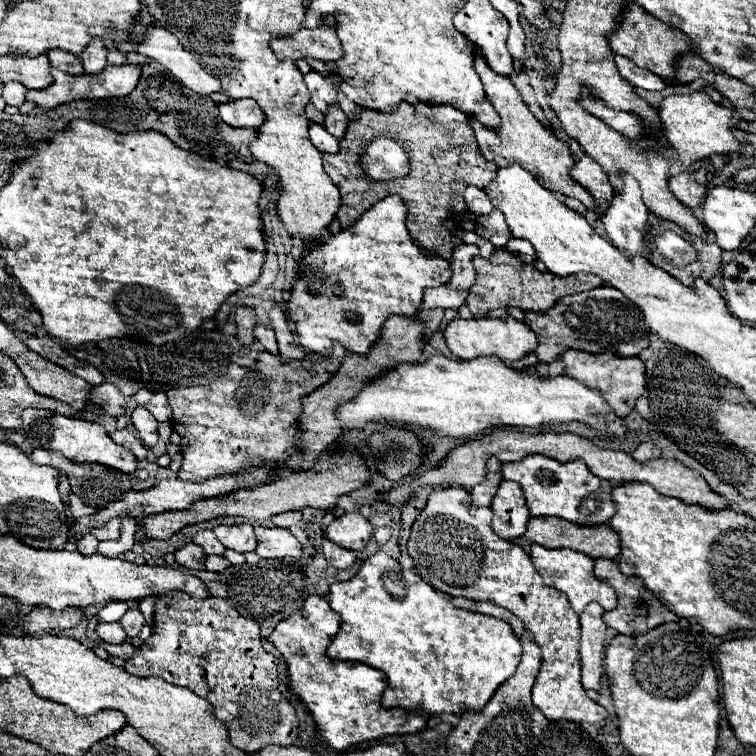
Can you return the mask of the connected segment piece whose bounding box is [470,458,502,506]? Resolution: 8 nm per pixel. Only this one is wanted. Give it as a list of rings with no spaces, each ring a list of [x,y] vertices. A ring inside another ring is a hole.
[[[490,458],[490,460],[488,460],[488,474],[486,474],[484,482],[480,482],[478,486],[474,486],[474,488],[470,490],[472,502],[474,502],[476,506],[490,506],[490,502],[492,502],[498,486],[500,486],[500,482],[502,482],[500,466],[502,466],[500,460],[496,460],[496,458]]]

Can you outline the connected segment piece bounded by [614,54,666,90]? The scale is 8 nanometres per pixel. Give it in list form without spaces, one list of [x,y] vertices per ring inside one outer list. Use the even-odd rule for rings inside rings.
[[[620,54],[614,56],[616,64],[618,64],[618,70],[620,74],[634,86],[638,88],[644,88],[644,90],[664,90],[666,88],[666,82],[660,82],[658,76],[654,76],[650,70],[644,70],[644,68],[638,68],[630,58],[624,58]]]

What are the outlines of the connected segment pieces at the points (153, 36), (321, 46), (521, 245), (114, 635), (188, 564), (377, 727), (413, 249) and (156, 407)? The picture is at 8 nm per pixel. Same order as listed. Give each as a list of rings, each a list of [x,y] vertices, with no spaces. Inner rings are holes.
[[[150,28],[146,40],[136,46],[136,50],[156,62],[160,62],[168,72],[172,72],[178,82],[199,96],[210,96],[214,92],[222,92],[220,80],[202,70],[202,66],[194,60],[190,52],[178,42],[174,34],[164,28]]]
[[[324,16],[318,28],[300,28],[296,34],[272,40],[272,50],[278,60],[318,58],[318,60],[340,60],[344,56],[342,44],[336,36],[336,22],[332,16]]]
[[[512,238],[506,246],[510,248],[510,252],[516,252],[516,254],[520,256],[520,260],[524,260],[526,264],[534,264],[534,262],[536,262],[536,250],[532,248],[530,242],[524,242],[524,240],[516,240],[516,238]]]
[[[100,622],[96,628],[98,636],[110,644],[122,644],[126,640],[126,632],[120,622]]]
[[[184,544],[182,548],[178,548],[174,552],[176,556],[176,564],[178,566],[184,566],[184,568],[192,568],[192,570],[204,570],[204,560],[206,560],[206,554],[200,546],[196,544]]]
[[[308,596],[304,606],[290,618],[282,620],[268,640],[282,652],[288,664],[290,690],[306,702],[312,712],[322,740],[336,752],[342,752],[354,744],[392,736],[410,734],[426,728],[426,712],[404,712],[400,708],[382,708],[380,698],[386,690],[386,676],[366,664],[353,661],[335,661],[326,656],[326,648],[340,628],[340,614],[332,612],[330,604],[322,596]]]
[[[388,196],[372,206],[358,220],[354,230],[342,230],[330,234],[324,244],[316,244],[302,258],[302,272],[298,284],[290,292],[288,312],[296,324],[296,342],[310,352],[328,358],[332,354],[332,342],[340,342],[348,352],[368,354],[372,344],[380,338],[380,330],[388,316],[400,314],[414,318],[420,310],[424,288],[448,284],[452,276],[450,264],[444,258],[432,258],[422,252],[410,238],[406,230],[406,206],[398,196]],[[332,282],[340,282],[342,294],[332,296]]]
[[[156,392],[150,402],[144,406],[158,422],[170,422],[172,418],[172,408],[168,408],[168,400],[164,392]]]

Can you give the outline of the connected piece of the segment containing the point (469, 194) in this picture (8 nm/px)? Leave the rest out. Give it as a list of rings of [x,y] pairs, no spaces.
[[[468,186],[464,192],[467,209],[475,215],[489,214],[494,207],[484,190],[476,186]]]

